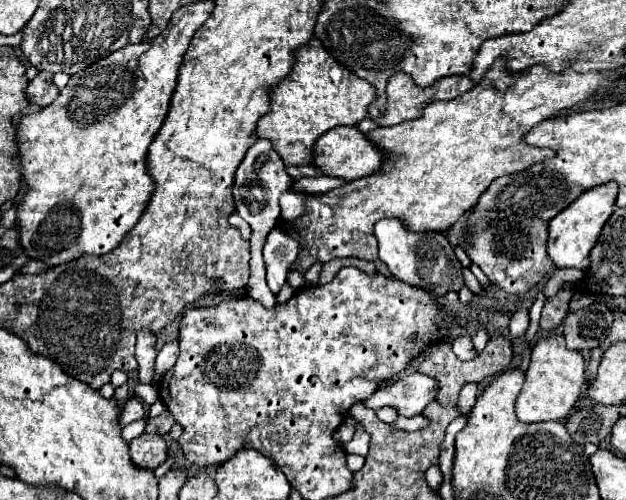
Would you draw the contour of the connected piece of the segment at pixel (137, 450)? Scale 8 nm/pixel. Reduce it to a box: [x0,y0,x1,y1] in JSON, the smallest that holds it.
[129,433,167,469]

